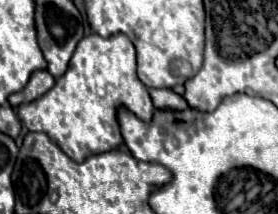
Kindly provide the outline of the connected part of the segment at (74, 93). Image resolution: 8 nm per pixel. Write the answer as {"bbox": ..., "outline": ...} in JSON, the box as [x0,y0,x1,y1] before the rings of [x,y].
{"bbox":[17,34,155,162],"outline":[[[91,34],[91,36],[85,36],[77,44],[67,72],[61,78],[57,78],[55,86],[47,94],[43,94],[39,100],[35,100],[31,104],[21,104],[17,108],[17,114],[19,114],[21,122],[31,132],[45,132],[71,160],[85,162],[93,154],[111,152],[123,144],[121,126],[117,120],[119,110],[127,110],[143,122],[151,122],[153,112],[155,112],[155,106],[153,106],[153,100],[149,96],[147,86],[137,78],[135,46],[123,34],[115,34],[111,38],[101,38],[99,34]]]}

